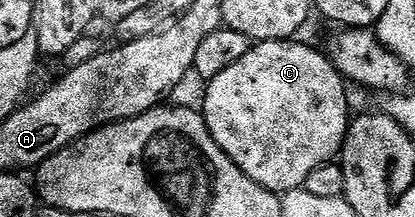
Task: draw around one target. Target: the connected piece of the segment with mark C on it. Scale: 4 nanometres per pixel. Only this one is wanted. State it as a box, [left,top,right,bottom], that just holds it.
[202,40,350,195]

